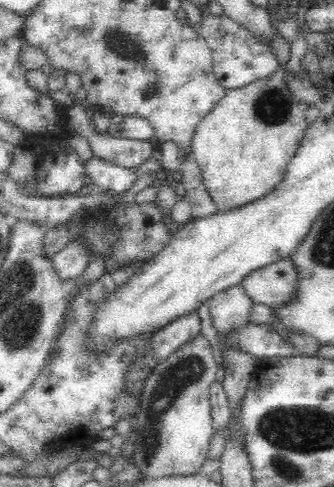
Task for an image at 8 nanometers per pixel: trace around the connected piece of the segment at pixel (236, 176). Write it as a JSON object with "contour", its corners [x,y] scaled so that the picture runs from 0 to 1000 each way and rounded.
{"contour":[[[832,144],[793,162],[760,164],[731,179],[677,183],[650,218],[590,255],[569,308],[599,343],[608,376],[656,435],[704,429],[781,409],[841,374],[856,341],[880,320],[925,255],[910,244],[919,216],[880,201],[859,177],[853,144]]]}

